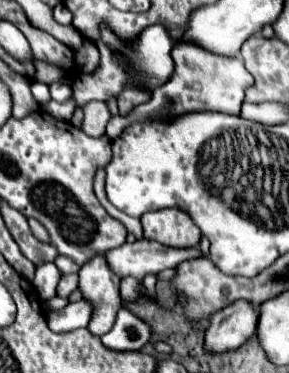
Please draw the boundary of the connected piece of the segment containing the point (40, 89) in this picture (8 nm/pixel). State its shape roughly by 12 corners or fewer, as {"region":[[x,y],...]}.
{"region":[[30,78],[30,90],[40,104],[50,100],[50,90],[44,82]]}

